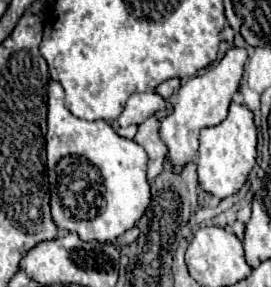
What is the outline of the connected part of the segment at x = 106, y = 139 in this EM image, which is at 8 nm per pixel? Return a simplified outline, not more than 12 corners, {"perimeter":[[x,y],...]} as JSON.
{"perimeter":[[48,84],[50,214],[114,242],[150,204],[148,156]]}

